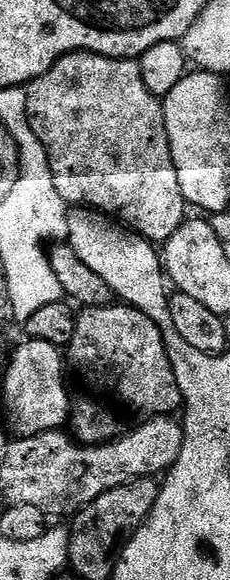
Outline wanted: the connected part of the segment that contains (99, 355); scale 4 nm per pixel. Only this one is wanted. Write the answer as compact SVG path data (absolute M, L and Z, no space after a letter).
M111 304L83 309L78 314L76 336L72 336L64 358L68 363L72 422L82 426L86 434L114 436L119 433L118 425L121 422L123 431L134 430L150 418L173 415L173 410L182 406L182 393L176 382L160 328L149 316L132 305Z

